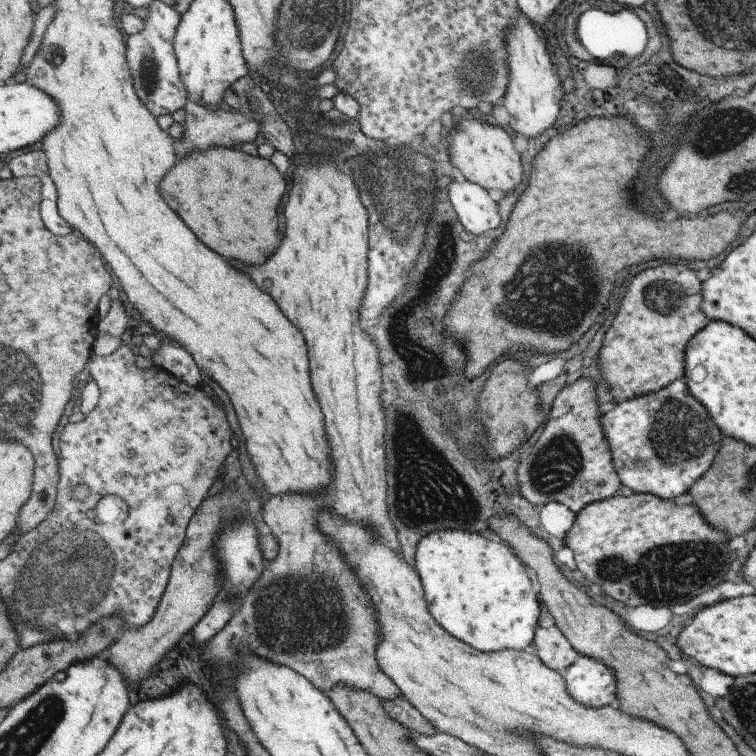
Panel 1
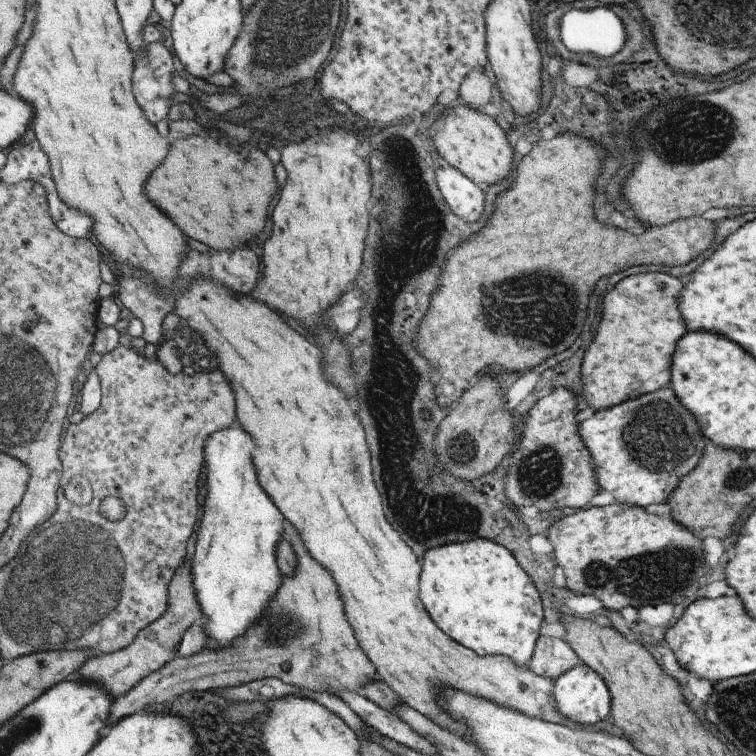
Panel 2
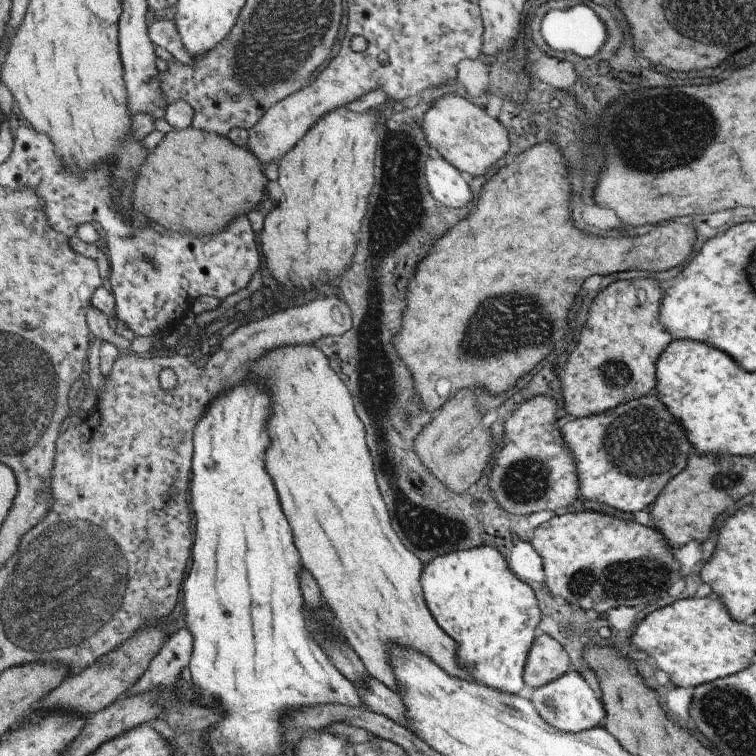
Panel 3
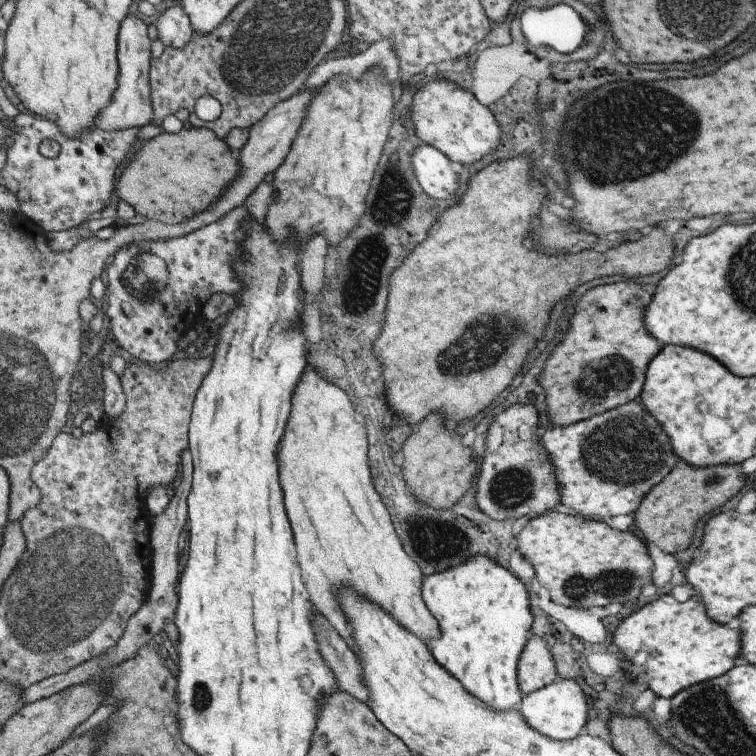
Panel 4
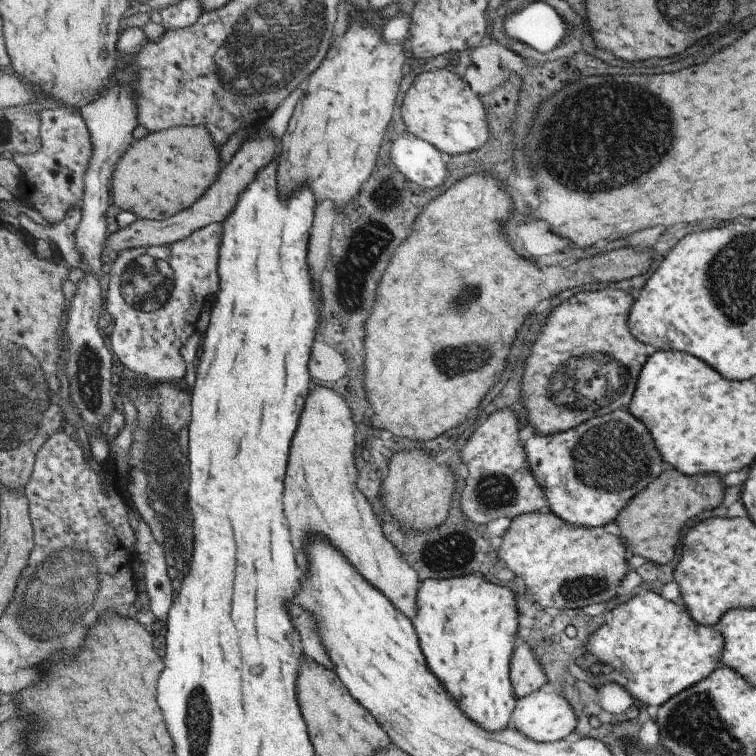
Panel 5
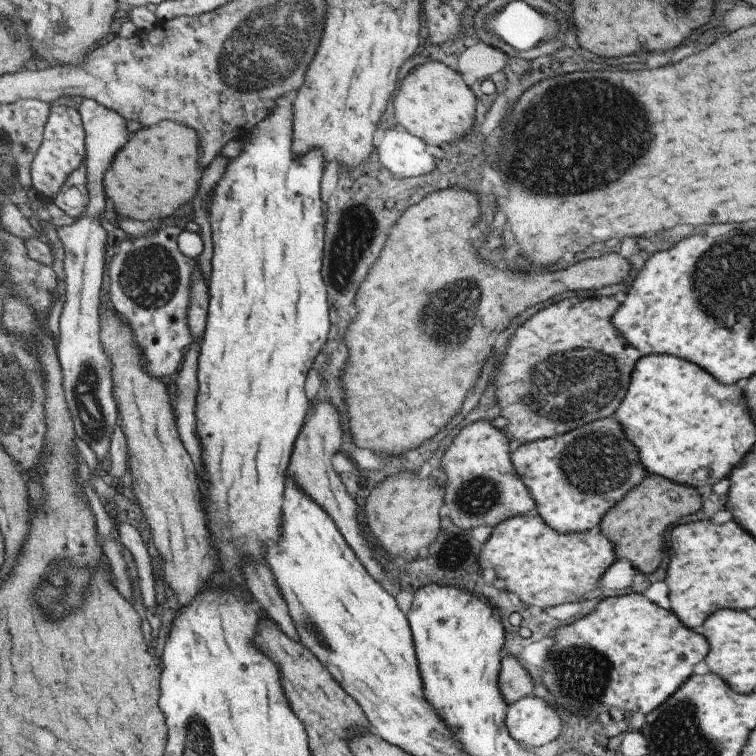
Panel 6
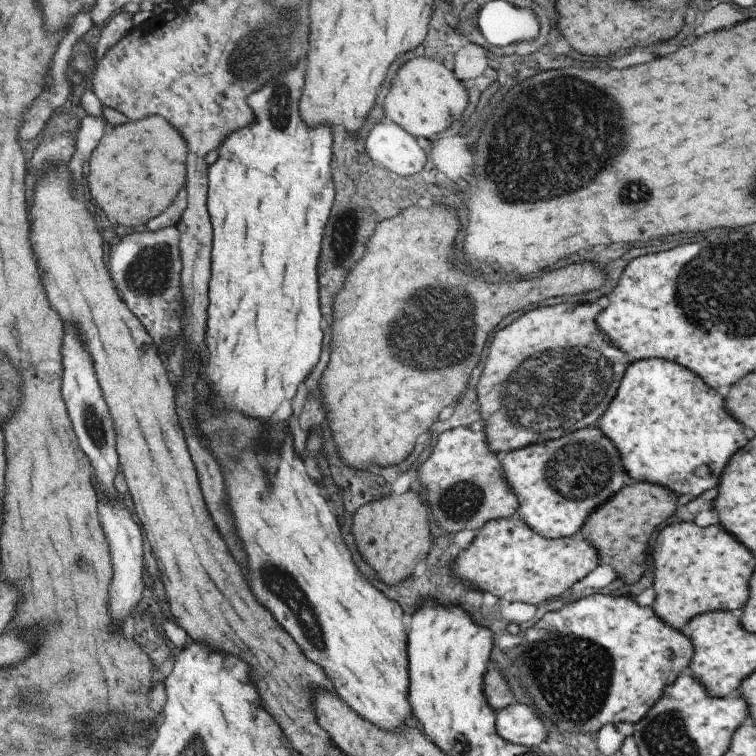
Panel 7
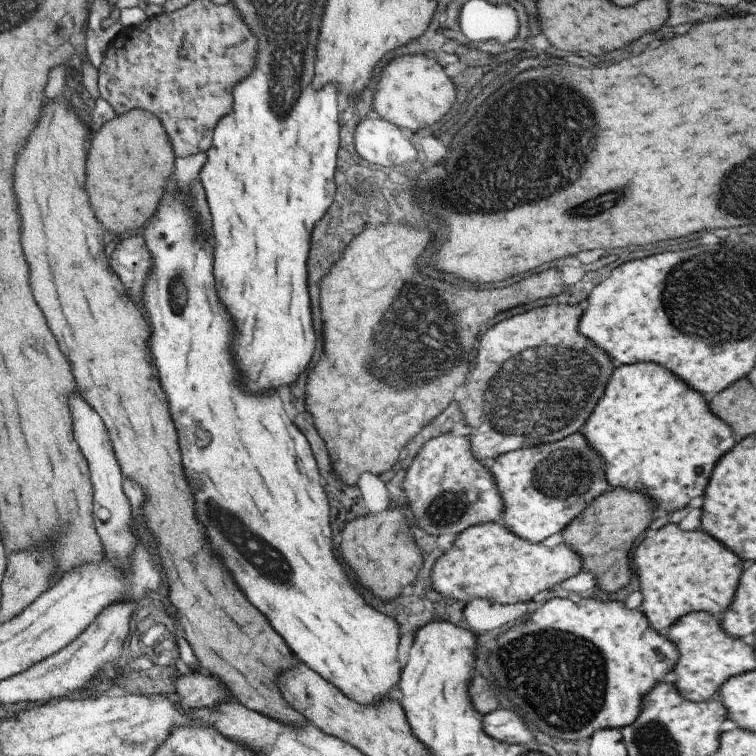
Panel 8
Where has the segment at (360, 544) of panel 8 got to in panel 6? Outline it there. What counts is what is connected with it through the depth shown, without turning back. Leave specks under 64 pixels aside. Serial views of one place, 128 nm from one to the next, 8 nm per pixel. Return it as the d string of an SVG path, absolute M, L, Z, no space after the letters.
M399 472L387 477L373 490L367 500L369 528L385 546L391 560L401 557L406 562L413 562L424 549L434 544L441 533L443 496L444 487L439 486L435 478L421 480L414 472Z

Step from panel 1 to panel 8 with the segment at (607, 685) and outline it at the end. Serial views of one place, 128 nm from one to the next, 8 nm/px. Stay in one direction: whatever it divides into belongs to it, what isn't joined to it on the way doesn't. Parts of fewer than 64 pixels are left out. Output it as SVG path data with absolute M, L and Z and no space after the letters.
M499 708L486 714L484 729L493 738L512 745L535 741L535 736L527 726L526 720L515 710Z

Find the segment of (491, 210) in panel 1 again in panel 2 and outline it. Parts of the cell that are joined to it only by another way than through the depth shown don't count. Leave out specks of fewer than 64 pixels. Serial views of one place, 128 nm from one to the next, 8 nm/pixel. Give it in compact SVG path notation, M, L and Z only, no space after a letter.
M455 167L437 170L439 188L455 214L468 223L477 222L485 214L484 188Z

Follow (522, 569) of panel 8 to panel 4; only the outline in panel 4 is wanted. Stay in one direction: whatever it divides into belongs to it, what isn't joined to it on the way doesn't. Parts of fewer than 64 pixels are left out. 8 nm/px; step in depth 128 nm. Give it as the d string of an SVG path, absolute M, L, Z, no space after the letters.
M559 512L534 517L521 533L515 537L517 551L532 562L536 578L545 587L551 600L568 607L592 609L613 602L634 603L643 586L651 584L653 562L647 553L647 544L631 531L619 531L609 527L605 521L567 515Z

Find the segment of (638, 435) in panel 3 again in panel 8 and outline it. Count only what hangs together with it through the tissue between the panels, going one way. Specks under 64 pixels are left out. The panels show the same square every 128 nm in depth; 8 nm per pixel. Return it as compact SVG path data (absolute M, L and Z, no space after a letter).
M575 432L555 444L525 447L504 454L491 467L506 502L503 523L521 538L534 543L543 542L543 540L551 538L553 534L562 533L594 498L612 489L604 477L603 466L604 462L601 460L601 456L591 446L585 444L585 440L579 432Z

